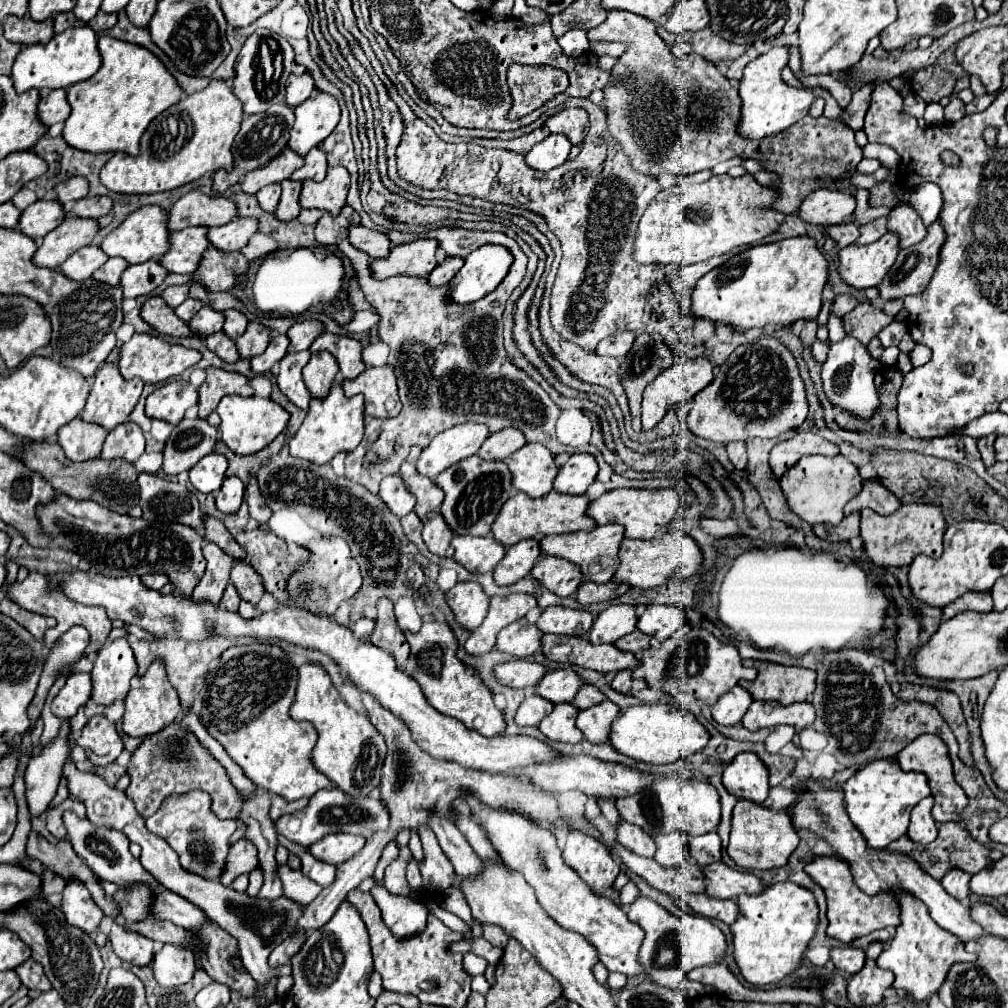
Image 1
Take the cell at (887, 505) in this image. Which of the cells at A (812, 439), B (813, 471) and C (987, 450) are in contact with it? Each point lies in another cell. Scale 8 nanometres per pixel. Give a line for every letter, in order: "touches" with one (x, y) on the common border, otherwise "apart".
A: apart
B: touches (853, 497)
C: apart

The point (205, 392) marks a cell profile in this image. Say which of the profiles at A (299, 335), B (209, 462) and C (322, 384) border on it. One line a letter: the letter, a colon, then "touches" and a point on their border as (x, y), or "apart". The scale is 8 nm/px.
A: apart
B: apart
C: apart

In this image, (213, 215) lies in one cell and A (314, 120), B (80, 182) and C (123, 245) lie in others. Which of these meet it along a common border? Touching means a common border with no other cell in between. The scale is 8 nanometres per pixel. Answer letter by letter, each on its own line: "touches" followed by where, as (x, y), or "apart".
A: apart
B: apart
C: touches (168, 220)

